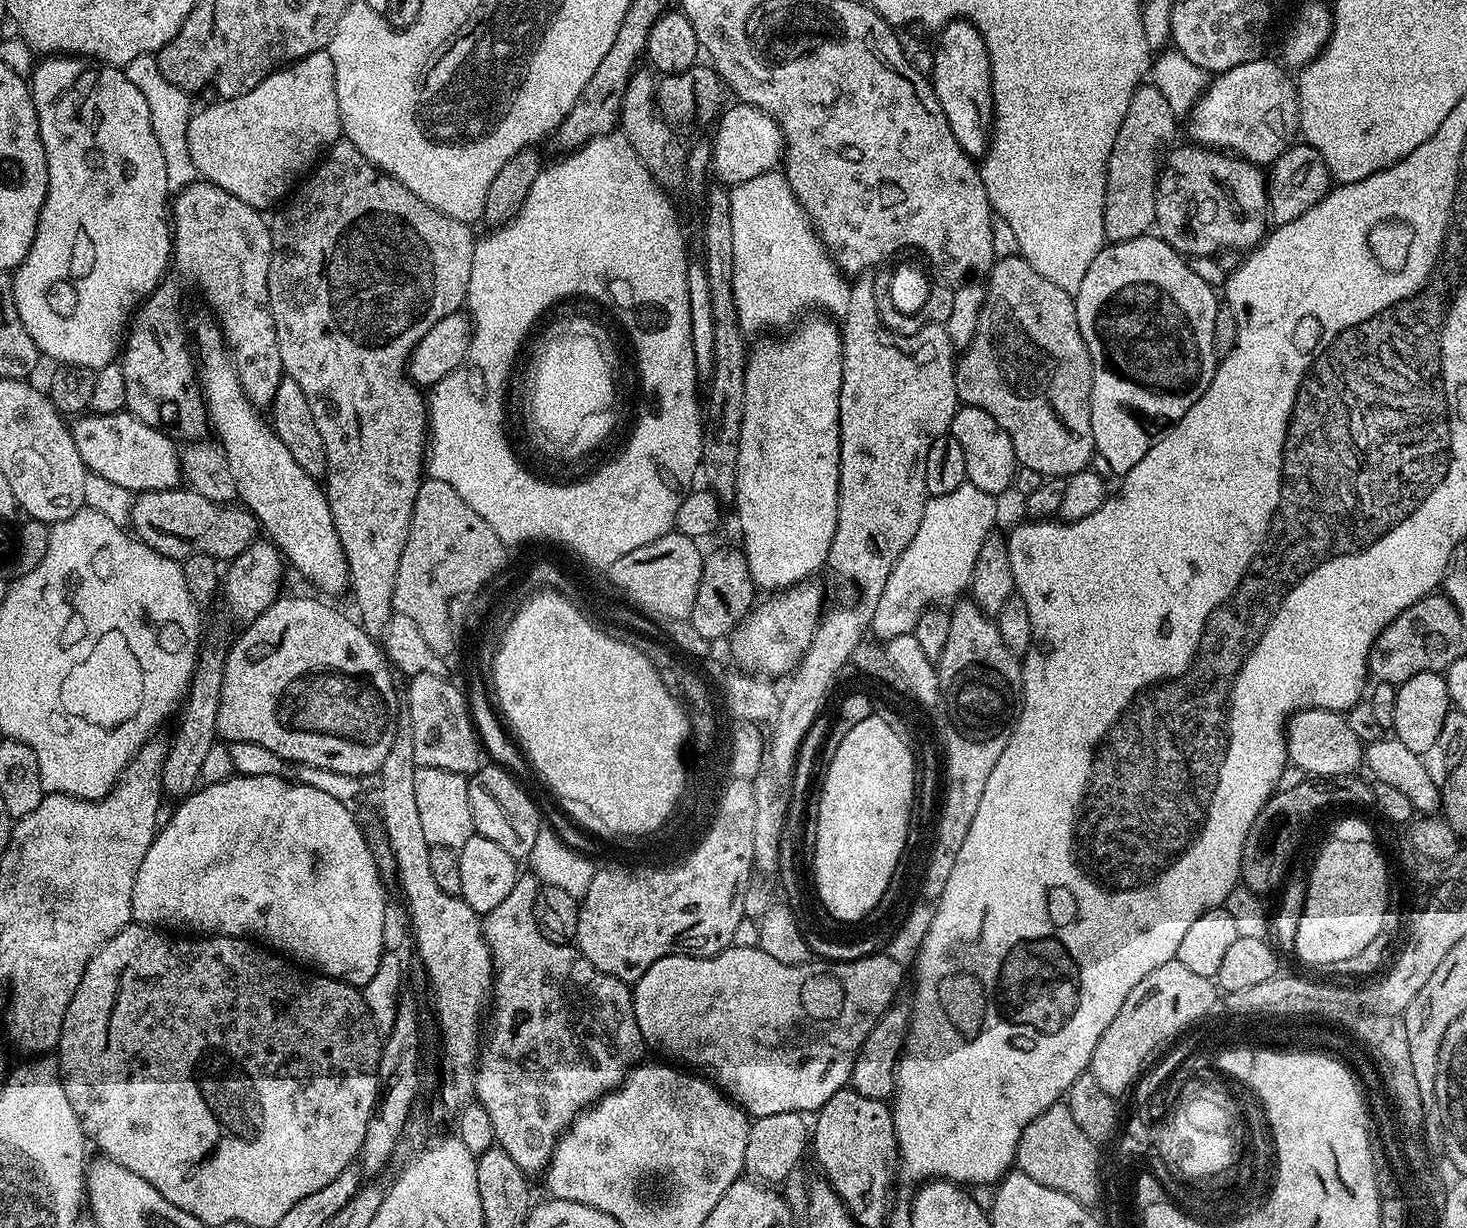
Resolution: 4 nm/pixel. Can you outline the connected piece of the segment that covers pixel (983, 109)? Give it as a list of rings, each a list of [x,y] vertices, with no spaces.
[[[951,20],[939,29],[940,41],[934,45],[934,66],[930,79],[932,89],[946,114],[946,122],[950,122],[950,130],[954,130],[954,138],[966,155],[980,158],[988,151],[992,143],[992,67],[986,50],[986,42],[982,34],[969,20]]]

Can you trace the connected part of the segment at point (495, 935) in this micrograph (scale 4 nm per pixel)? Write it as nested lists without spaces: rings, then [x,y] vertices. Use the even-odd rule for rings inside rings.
[[[531,874],[517,875],[514,882],[514,890],[506,894],[506,899],[494,910],[483,913],[482,927],[484,929],[484,940],[492,950],[492,962],[494,965],[494,995],[490,1000],[490,1016],[492,1012],[492,1029],[487,1029],[486,1039],[478,1053],[476,1066],[476,1086],[474,1089],[475,1103],[484,1107],[484,1112],[490,1118],[490,1126],[494,1126],[496,1144],[514,1162],[518,1164],[525,1174],[543,1173],[547,1168],[554,1146],[560,1140],[560,1136],[568,1127],[575,1122],[577,1116],[585,1108],[592,1107],[597,1100],[601,1100],[606,1093],[619,1088],[620,1083],[625,1080],[629,1072],[641,1063],[643,1052],[646,1052],[644,1036],[638,1030],[638,1018],[634,1018],[634,1002],[632,1001],[632,988],[618,978],[614,978],[605,972],[599,972],[589,960],[581,954],[580,949],[572,944],[555,944],[545,938],[538,930],[538,922],[534,918],[534,902],[538,898],[538,890],[541,883]]]

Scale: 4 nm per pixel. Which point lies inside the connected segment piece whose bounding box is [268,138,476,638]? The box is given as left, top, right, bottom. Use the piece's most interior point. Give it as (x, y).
(361, 267)

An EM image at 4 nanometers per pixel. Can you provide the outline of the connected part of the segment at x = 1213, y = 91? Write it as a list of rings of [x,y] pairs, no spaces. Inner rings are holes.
[[[1269,58],[1251,60],[1219,73],[1186,117],[1193,145],[1235,154],[1257,166],[1271,166],[1292,147],[1300,127],[1296,84]]]

